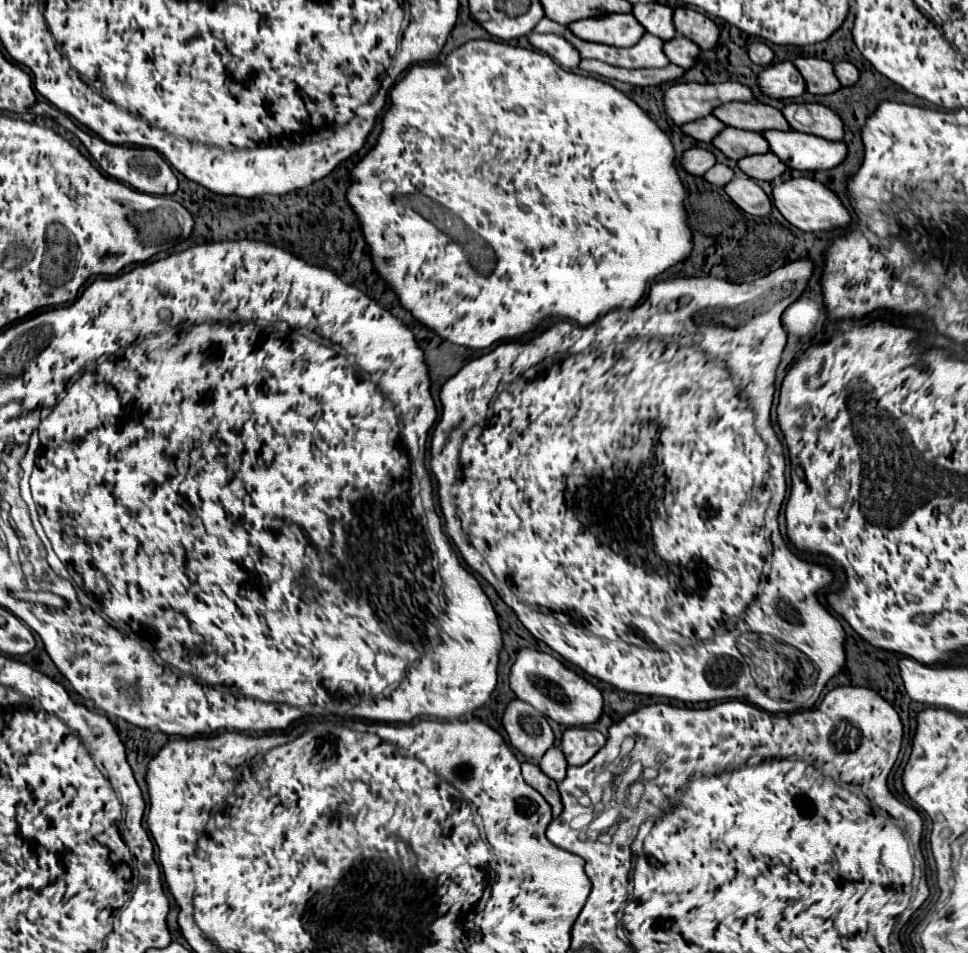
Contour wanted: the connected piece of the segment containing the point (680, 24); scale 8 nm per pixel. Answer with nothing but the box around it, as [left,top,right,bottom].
[672,7,718,49]

